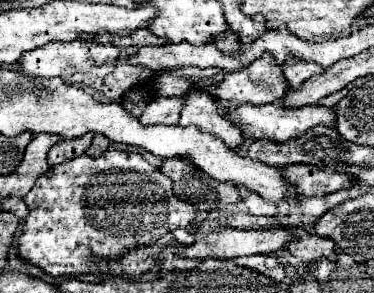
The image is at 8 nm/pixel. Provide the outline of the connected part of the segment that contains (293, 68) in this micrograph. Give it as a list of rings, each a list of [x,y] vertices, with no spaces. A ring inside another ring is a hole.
[[[289,59],[287,65],[283,67],[283,73],[285,73],[285,77],[293,89],[301,87],[309,77],[321,75],[323,71],[325,69],[317,63],[305,63],[305,61],[293,61],[293,59]]]

